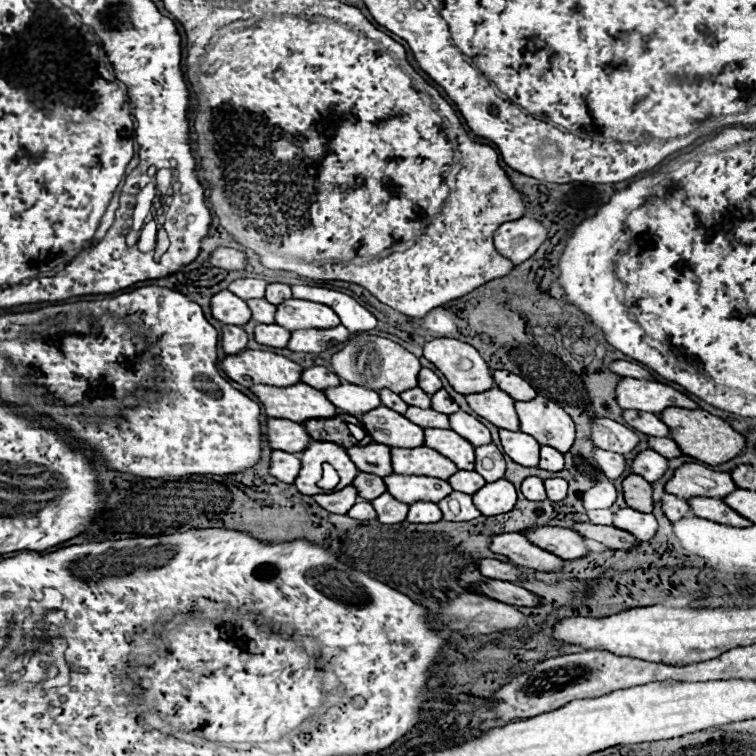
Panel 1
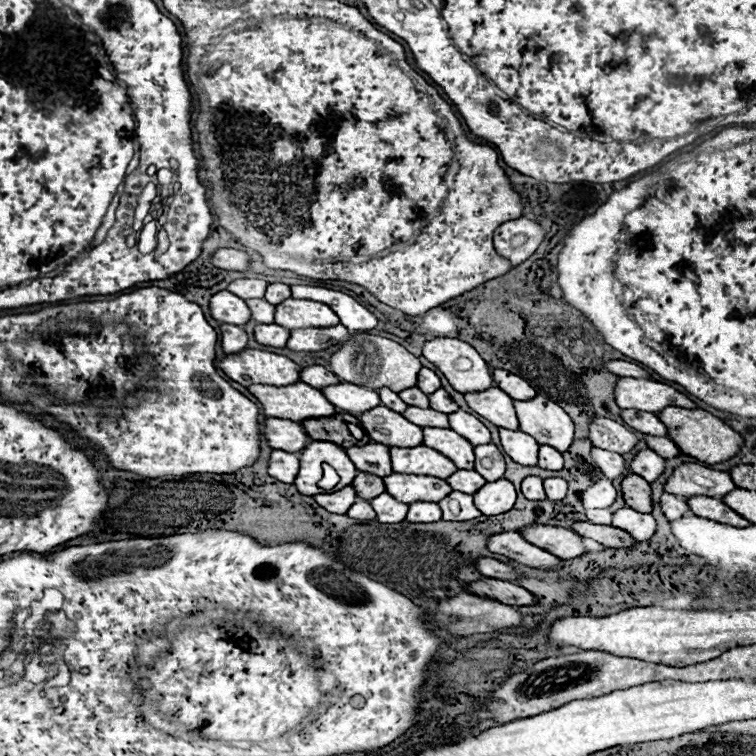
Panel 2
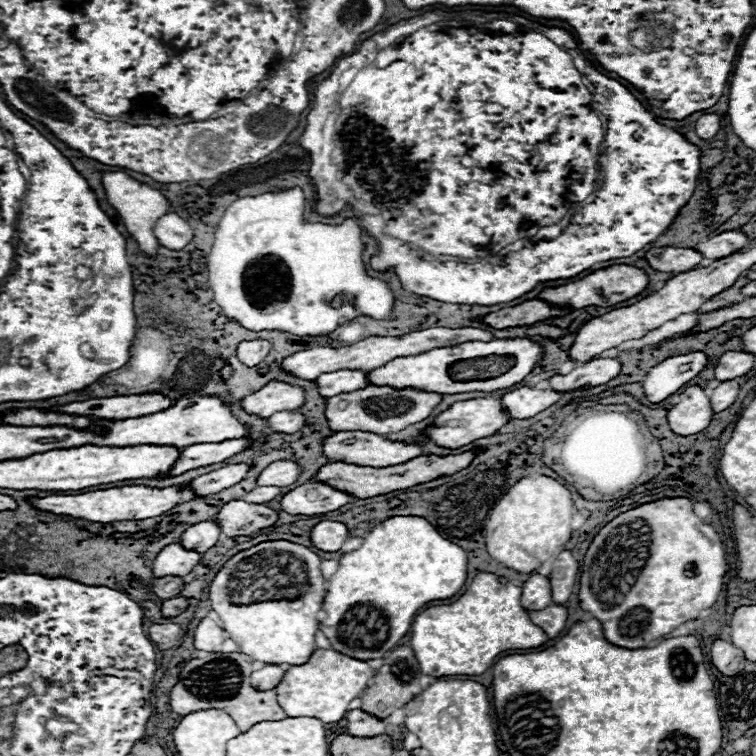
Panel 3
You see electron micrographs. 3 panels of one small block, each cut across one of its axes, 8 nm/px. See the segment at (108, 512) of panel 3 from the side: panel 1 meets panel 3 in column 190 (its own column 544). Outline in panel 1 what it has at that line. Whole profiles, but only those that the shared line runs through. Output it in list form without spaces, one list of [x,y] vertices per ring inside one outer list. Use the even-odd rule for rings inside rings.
[[[528,476],[524,478],[522,482],[522,494],[532,500],[532,502],[540,502],[540,500],[546,500],[546,492],[544,492],[544,484],[540,478],[536,476]]]

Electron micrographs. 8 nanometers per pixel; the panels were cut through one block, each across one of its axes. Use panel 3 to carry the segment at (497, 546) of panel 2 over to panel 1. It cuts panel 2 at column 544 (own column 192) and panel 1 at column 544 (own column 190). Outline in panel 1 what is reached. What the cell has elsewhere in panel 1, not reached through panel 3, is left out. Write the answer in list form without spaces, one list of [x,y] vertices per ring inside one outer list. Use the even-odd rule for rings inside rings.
[[[504,532],[504,534],[492,536],[490,550],[496,552],[496,554],[504,554],[512,562],[528,566],[528,568],[534,568],[534,570],[558,572],[564,566],[558,556],[534,546],[532,542],[528,542],[518,532]]]

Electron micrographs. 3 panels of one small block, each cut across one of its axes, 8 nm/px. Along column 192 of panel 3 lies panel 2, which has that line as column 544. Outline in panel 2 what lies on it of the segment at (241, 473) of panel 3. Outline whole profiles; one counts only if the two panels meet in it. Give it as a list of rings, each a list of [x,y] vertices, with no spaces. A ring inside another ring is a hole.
[[[546,478],[544,480],[544,490],[546,490],[546,498],[548,500],[562,500],[566,496],[566,480],[562,478]]]

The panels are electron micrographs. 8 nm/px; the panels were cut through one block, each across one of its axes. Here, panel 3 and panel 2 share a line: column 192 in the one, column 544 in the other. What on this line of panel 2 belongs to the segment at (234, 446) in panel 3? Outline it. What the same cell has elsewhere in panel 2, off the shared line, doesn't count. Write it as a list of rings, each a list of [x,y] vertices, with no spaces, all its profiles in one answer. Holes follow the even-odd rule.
[[[540,446],[538,450],[538,466],[546,470],[562,470],[562,454],[550,446]]]

